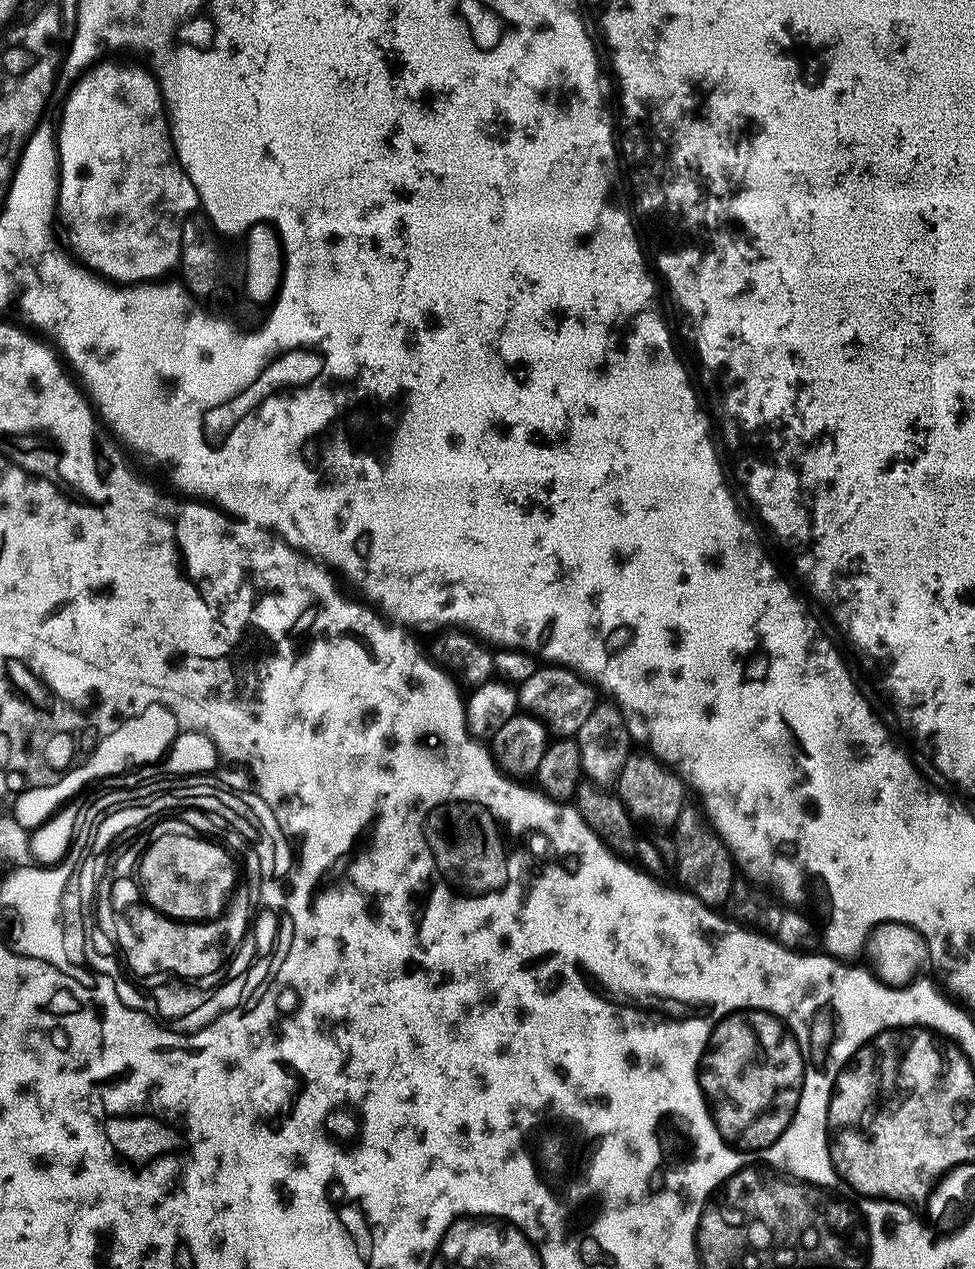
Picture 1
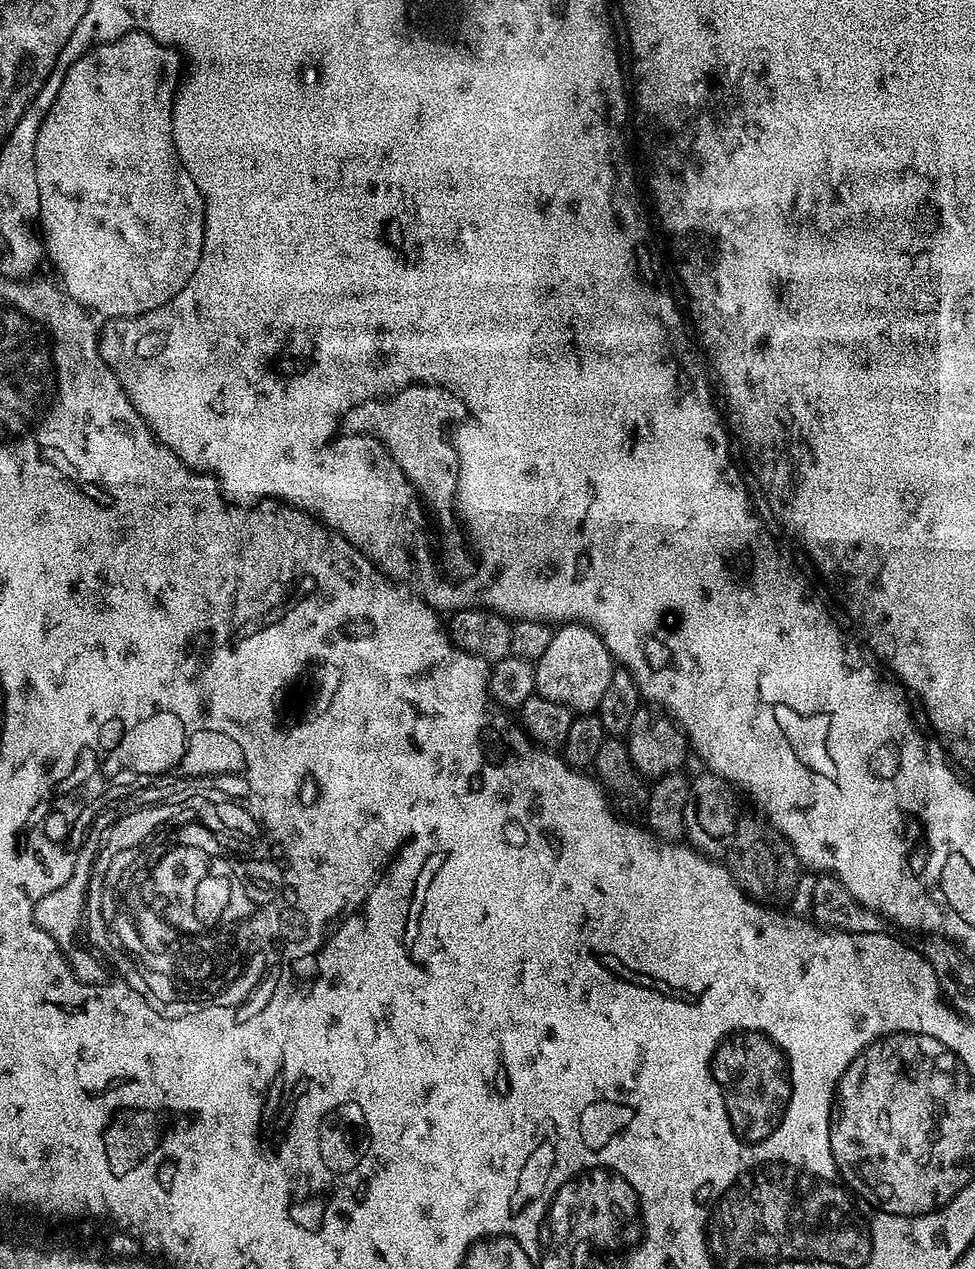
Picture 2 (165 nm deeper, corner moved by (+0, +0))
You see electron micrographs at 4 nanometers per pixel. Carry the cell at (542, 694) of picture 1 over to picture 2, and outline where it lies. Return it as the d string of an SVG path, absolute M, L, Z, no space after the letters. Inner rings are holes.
M567 624L553 631L546 654L534 661L534 671L535 695L558 702L574 714L592 714L599 709L606 686L610 686L614 661L598 633L581 624Z

